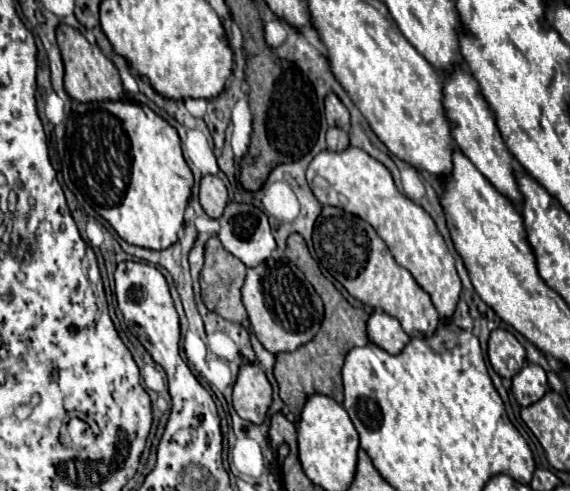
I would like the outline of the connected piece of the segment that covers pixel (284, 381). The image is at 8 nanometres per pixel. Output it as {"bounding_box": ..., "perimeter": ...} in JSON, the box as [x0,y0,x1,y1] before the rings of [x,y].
{"bounding_box":[274,233,368,419],"perimeter":[[[294,233],[294,235],[288,237],[286,257],[314,285],[314,289],[322,297],[324,309],[326,309],[324,323],[322,323],[318,335],[310,343],[302,345],[294,353],[280,353],[278,359],[276,359],[276,365],[274,365],[274,375],[276,375],[276,381],[280,385],[280,397],[288,405],[290,413],[298,419],[300,411],[302,411],[302,407],[304,407],[304,403],[306,403],[306,399],[310,395],[320,393],[320,395],[328,395],[334,401],[342,403],[342,399],[344,399],[344,391],[342,391],[342,363],[344,363],[346,353],[352,347],[364,347],[364,345],[368,345],[368,335],[366,335],[368,313],[364,309],[352,307],[342,297],[342,293],[320,273],[320,267],[312,259],[312,255],[310,255],[310,251],[306,247],[306,241],[298,233]]]}

